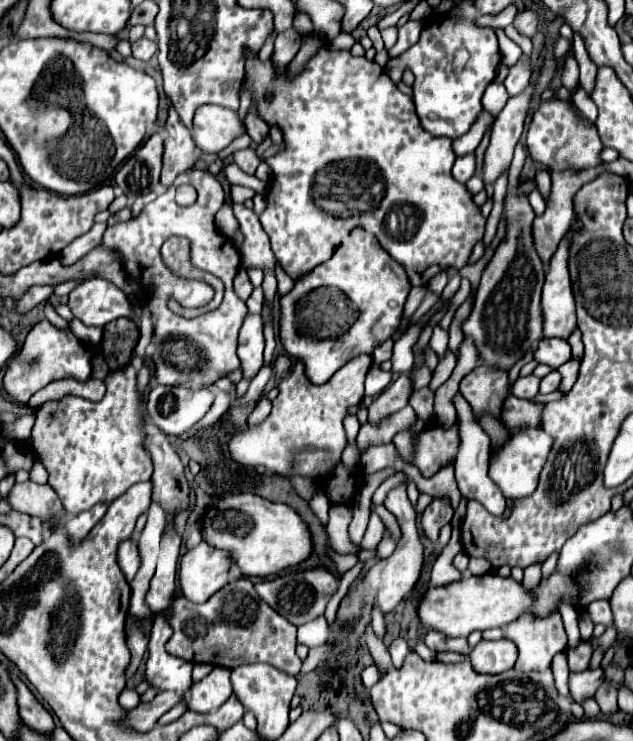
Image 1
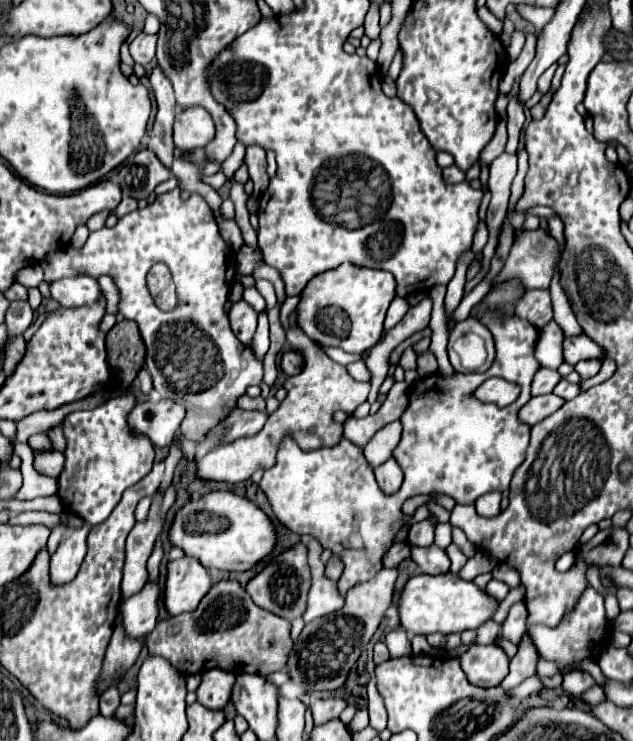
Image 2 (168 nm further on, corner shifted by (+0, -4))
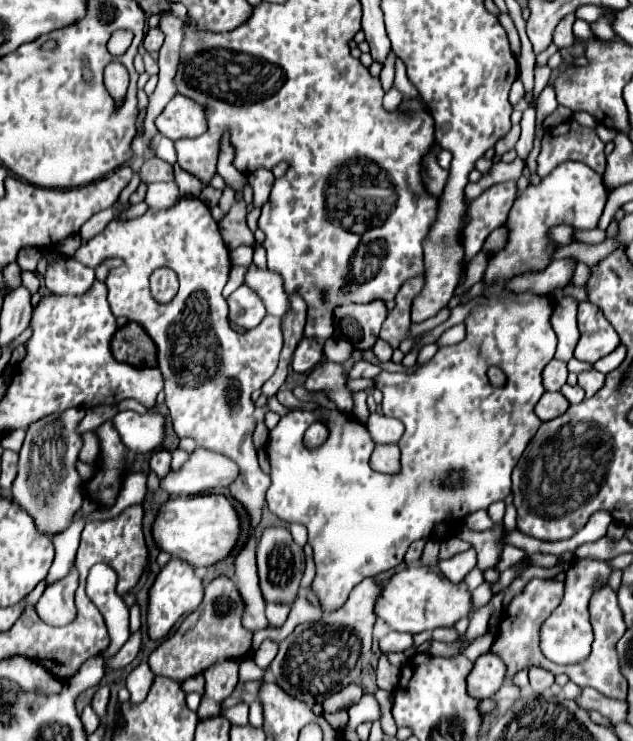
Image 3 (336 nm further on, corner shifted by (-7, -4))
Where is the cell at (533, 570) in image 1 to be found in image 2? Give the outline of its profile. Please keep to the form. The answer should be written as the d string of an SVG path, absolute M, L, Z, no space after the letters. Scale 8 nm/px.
M488 620L486 624L482 624L482 626L476 630L476 634L478 634L476 644L490 644L490 642L494 642L494 638L496 638L498 632L500 632L500 628L502 628L502 624L490 624L490 620Z

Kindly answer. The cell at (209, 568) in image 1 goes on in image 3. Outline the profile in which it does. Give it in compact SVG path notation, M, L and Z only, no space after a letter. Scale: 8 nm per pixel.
M171 558L161 570L159 574L155 576L155 582L151 584L149 588L149 600L147 600L147 636L151 640L161 640L169 634L169 630L175 626L175 622L183 616L183 614L189 614L195 606L201 604L201 598L203 598L203 584L201 584L201 578L195 576L193 568L177 558Z

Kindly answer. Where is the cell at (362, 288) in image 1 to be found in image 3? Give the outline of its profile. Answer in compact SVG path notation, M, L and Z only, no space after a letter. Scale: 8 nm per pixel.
M383 302L339 306L335 310L335 336L347 340L355 350L367 350L375 344L385 314Z

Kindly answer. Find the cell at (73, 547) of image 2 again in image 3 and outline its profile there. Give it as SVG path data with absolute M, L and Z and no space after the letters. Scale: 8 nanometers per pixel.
M73 568L69 576L49 586L43 596L37 602L37 614L39 618L49 626L65 626L75 620L77 608L75 608L75 590L77 590L77 570Z

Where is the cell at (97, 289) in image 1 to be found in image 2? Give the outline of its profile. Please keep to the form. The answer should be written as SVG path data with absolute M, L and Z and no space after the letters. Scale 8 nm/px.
M76 276L76 278L60 278L50 282L52 298L60 302L62 308L80 308L96 304L104 298L104 292L96 278L92 276Z

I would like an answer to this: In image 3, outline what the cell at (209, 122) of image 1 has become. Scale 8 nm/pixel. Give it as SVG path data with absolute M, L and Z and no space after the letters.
M175 94L165 110L155 118L155 126L171 140L195 138L205 132L205 110L191 98Z

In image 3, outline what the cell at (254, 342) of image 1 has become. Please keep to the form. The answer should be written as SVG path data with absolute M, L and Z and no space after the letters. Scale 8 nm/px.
M245 284L227 298L227 306L229 306L229 320L235 326L257 326L267 314L259 294Z

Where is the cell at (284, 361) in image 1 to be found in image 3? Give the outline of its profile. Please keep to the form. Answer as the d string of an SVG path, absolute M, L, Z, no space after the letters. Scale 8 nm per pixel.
M303 338L293 354L293 370L307 372L315 368L323 358L323 344L317 338Z

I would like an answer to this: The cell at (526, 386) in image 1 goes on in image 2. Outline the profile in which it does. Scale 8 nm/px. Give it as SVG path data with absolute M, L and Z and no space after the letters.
M540 368L540 370L534 374L534 380L532 380L532 396L550 394L558 382L560 382L560 374L558 374L556 370Z

